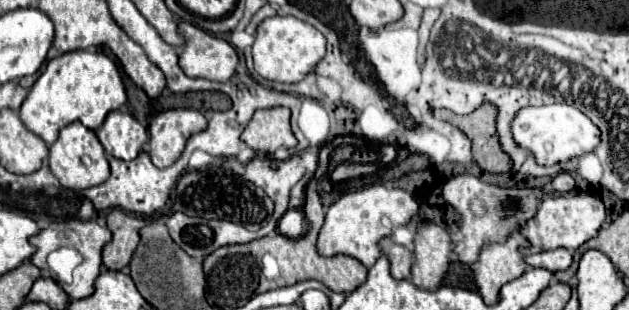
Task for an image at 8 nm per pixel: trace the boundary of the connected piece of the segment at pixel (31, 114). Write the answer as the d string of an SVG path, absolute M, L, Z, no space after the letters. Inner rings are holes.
M72 51L46 63L44 73L22 103L20 119L34 135L52 145L64 125L80 121L88 129L98 129L106 115L120 109L124 103L126 91L116 63L104 53Z

